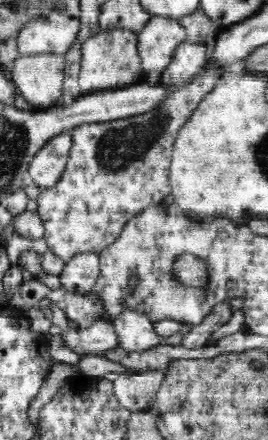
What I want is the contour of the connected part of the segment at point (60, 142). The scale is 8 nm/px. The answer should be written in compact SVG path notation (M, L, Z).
M71 129L51 138L36 154L29 165L29 174L41 189L54 185L64 171L70 148L72 147Z

